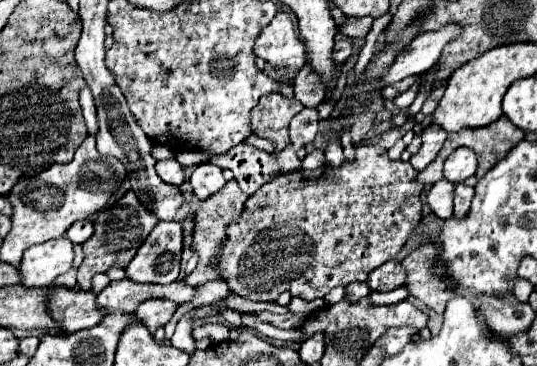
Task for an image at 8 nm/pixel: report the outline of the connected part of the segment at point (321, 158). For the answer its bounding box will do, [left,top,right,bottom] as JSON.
[303,151,325,169]

